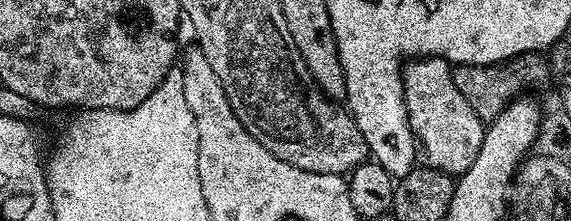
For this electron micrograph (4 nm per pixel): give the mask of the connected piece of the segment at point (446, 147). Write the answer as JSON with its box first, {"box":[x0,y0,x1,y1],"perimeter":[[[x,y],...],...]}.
{"box":[402,57,486,177],"perimeter":[[[435,57],[413,59],[403,68],[402,74],[404,76],[404,104],[408,114],[408,124],[413,137],[416,138],[419,162],[425,167],[432,167],[453,177],[464,175],[473,164],[474,157],[478,156],[478,151],[482,146],[486,128],[485,120],[481,119],[478,113],[474,113],[466,97],[458,93],[458,85],[454,85],[452,67],[447,59]]]}

